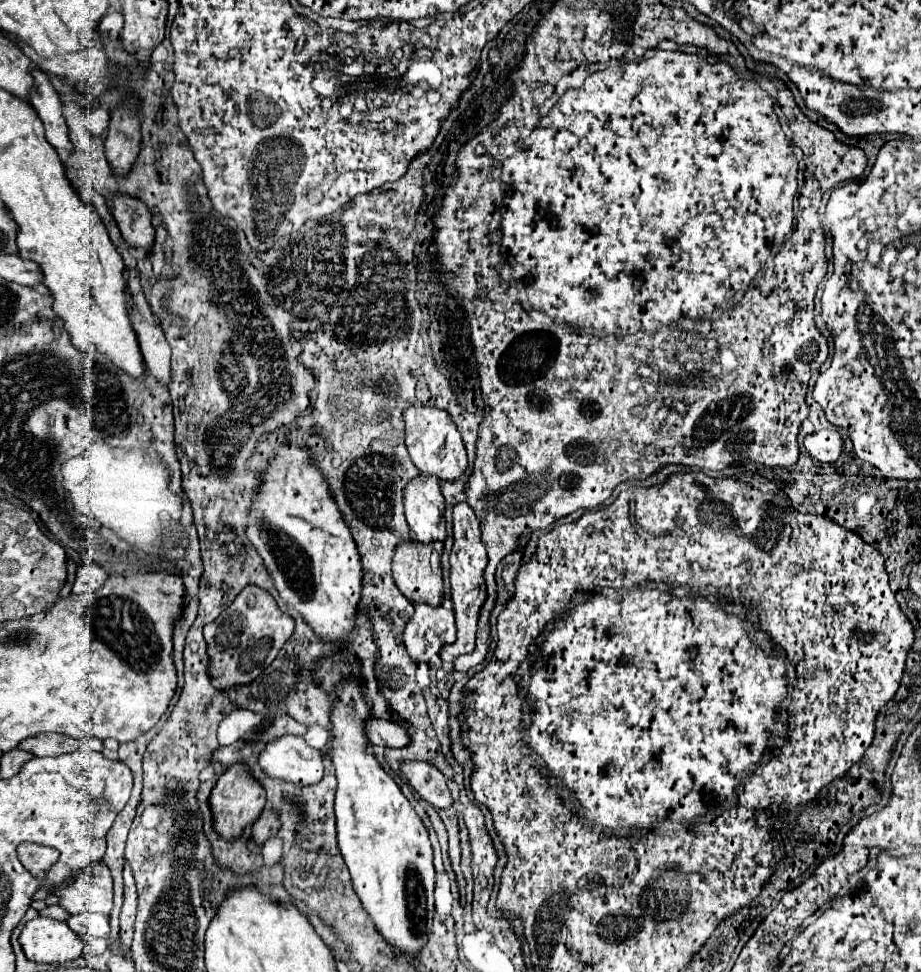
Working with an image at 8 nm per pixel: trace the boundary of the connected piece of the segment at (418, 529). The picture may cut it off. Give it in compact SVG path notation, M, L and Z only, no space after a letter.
M419 475L415 481L409 481L403 489L403 505L407 523L417 541L429 543L445 539L445 501L435 477Z

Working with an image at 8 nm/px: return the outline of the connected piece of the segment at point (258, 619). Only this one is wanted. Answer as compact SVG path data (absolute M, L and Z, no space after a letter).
M247 585L235 601L209 625L205 625L207 653L211 657L209 673L217 689L229 689L239 683L251 683L265 667L273 663L279 649L291 637L295 619L281 611L277 601L261 587Z

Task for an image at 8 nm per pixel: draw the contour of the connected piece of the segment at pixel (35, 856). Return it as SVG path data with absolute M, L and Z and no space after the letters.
M21 843L17 847L17 857L29 873L43 879L47 869L57 861L59 853L53 847L45 847L45 845L37 845L37 843Z

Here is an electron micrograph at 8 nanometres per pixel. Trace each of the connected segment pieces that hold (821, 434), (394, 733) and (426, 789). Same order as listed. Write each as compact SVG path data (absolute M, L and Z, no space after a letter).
M823 429L823 431L817 431L817 433L811 433L805 437L803 441L807 453L817 459L817 461L837 461L839 453L841 453L841 447L843 447L843 441L841 441L841 433L835 431L835 429Z
M371 717L371 721L367 721L367 737L371 743L383 747L403 747L409 743L409 735L401 725L377 717Z
M401 761L401 779L405 779L427 803L435 807L451 807L451 791L443 773L427 761Z

